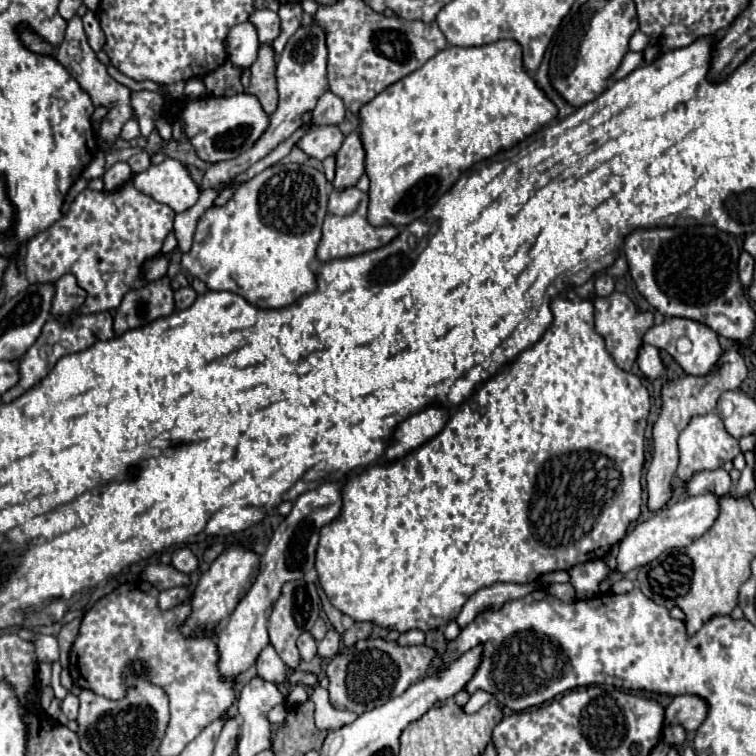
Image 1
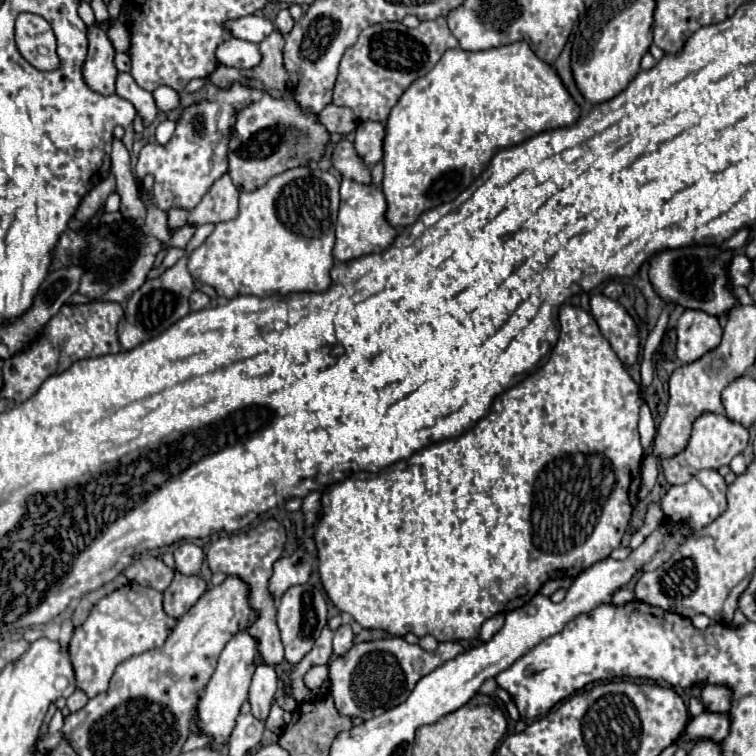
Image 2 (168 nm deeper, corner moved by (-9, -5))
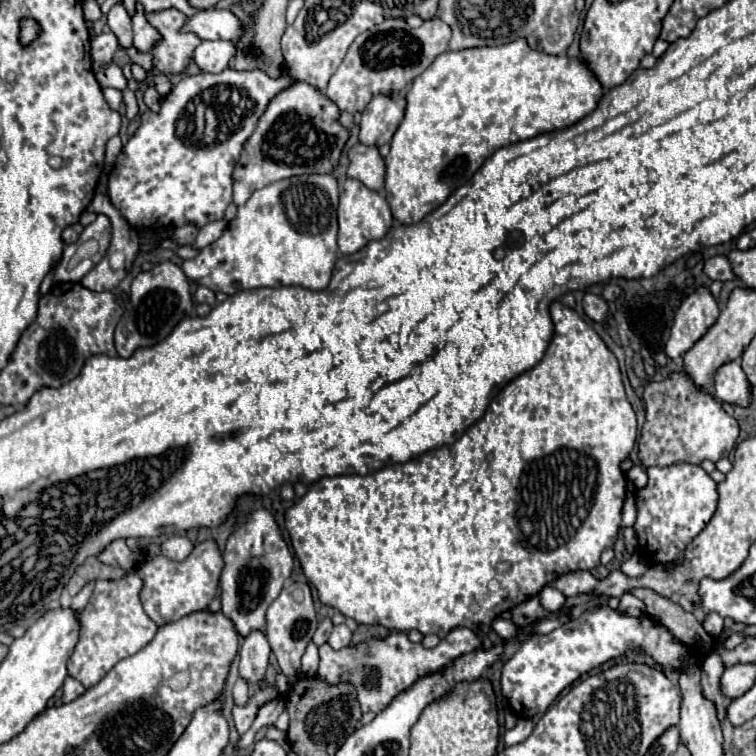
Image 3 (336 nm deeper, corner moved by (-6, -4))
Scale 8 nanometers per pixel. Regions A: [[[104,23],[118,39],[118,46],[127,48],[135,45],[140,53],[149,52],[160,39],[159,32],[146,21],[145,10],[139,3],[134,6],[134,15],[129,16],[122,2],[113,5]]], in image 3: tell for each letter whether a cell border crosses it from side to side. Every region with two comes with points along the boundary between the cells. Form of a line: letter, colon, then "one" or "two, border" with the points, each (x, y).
A: two, border (132, 16), (132, 30), (134, 44)

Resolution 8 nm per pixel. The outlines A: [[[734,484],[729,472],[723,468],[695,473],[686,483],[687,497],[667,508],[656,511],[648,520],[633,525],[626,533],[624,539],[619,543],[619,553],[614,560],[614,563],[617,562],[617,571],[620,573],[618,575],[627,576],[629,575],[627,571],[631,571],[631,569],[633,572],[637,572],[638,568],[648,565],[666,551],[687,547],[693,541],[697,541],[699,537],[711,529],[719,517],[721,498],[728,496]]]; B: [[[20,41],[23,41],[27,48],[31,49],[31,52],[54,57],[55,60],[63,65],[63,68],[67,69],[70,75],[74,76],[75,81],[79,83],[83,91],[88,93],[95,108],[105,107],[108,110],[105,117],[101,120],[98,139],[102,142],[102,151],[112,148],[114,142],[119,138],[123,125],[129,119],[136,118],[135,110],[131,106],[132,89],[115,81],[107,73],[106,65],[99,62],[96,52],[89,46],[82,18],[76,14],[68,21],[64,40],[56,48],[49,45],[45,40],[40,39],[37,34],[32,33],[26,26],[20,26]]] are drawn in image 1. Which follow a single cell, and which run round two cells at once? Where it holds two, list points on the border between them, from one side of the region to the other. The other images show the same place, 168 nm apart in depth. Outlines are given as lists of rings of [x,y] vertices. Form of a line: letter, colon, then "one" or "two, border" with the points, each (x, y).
A: two, border (688, 496), (707, 491), (721, 496)
B: one

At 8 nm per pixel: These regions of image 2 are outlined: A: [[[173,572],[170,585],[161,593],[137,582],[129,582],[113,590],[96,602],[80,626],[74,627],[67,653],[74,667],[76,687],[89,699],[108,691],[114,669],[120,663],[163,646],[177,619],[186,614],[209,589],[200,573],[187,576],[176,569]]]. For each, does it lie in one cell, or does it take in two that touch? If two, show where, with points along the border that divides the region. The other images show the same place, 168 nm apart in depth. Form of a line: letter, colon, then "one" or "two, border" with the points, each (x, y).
A: two, border (161, 593), (162, 608), (176, 619)

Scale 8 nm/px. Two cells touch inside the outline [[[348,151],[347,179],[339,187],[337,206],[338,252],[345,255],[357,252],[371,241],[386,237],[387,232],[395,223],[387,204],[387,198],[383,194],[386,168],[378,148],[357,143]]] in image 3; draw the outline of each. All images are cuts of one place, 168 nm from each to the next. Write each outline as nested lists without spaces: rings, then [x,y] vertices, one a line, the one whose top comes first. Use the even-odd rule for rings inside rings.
[[[357,143],[349,150],[347,178],[357,179],[373,191],[383,191],[385,162],[375,146]]]
[[[347,178],[341,183],[339,192],[337,206],[339,254],[355,253],[371,241],[377,241],[387,236],[387,232],[395,222],[383,191],[373,191],[363,185],[361,181]]]

